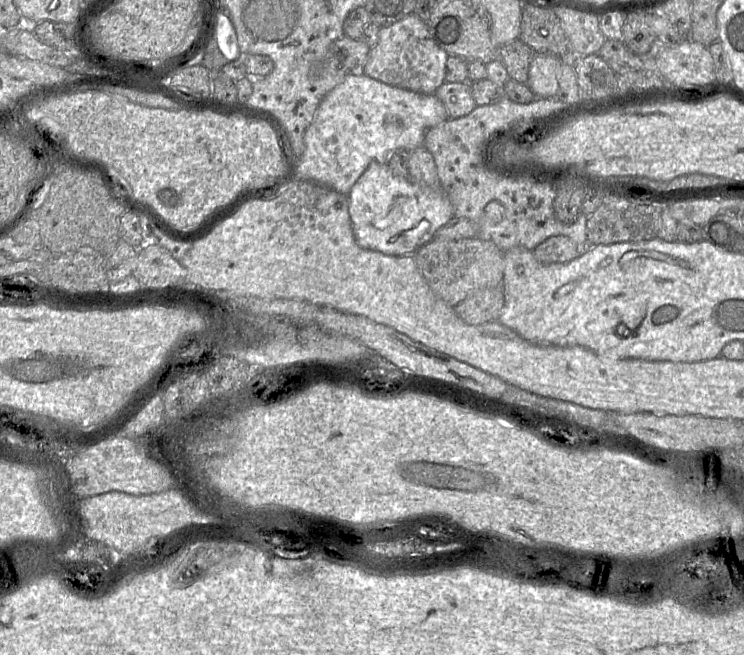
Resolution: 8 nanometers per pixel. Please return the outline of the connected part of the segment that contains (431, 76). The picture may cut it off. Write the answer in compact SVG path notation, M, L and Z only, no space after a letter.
M410 14L391 26L380 28L378 42L371 48L363 73L387 85L435 94L445 83L448 57L431 37L426 22Z

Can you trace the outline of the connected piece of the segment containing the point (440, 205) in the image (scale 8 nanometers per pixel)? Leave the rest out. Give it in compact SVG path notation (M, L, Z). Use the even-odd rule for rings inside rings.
M372 162L353 185L349 198L349 216L358 246L385 255L403 256L414 254L429 243L436 231L454 217L453 206L441 188L421 187L408 178L395 176L387 164Z

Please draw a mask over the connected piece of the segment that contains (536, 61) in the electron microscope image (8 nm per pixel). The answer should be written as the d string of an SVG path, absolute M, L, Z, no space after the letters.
M536 54L532 59L529 68L528 87L536 98L556 98L559 90L559 71L564 61L553 54Z

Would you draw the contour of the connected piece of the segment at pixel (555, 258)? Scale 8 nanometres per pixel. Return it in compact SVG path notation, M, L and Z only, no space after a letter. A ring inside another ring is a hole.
M552 236L534 250L535 258L542 264L569 262L585 252L567 236Z

